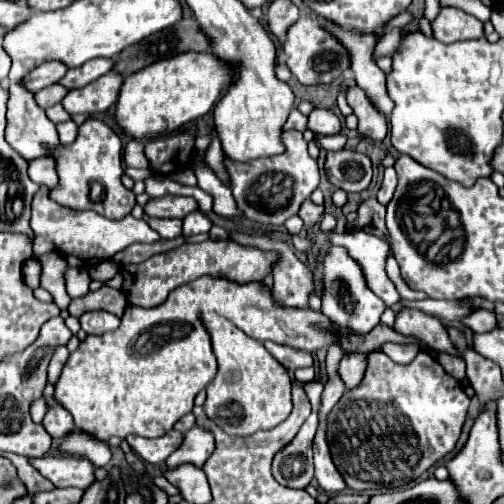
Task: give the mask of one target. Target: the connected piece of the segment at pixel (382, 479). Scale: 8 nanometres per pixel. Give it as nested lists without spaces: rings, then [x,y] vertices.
[[[373,351],[369,355],[365,379],[355,389],[349,389],[341,397],[341,403],[343,407],[333,407],[329,413],[327,439],[333,463],[343,475],[347,487],[361,493],[369,489],[397,489],[409,485],[417,481],[431,465],[451,453],[461,435],[471,397],[463,391],[457,379],[445,373],[429,351],[419,351],[409,365],[397,365],[385,353]]]

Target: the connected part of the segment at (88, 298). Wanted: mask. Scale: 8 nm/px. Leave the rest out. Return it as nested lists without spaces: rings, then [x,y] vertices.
[[[103,285],[99,291],[93,291],[93,293],[87,293],[85,297],[73,299],[71,305],[67,307],[67,311],[73,317],[81,317],[87,311],[103,309],[103,311],[109,311],[117,317],[123,317],[125,307],[127,307],[127,299],[125,299],[123,291],[117,291],[117,289]]]

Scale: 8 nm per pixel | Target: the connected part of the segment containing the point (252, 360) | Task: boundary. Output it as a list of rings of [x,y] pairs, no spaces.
[[[201,313],[201,321],[211,337],[211,347],[219,363],[219,371],[215,379],[207,387],[207,401],[203,405],[205,415],[213,419],[225,433],[229,435],[253,435],[255,431],[265,431],[277,427],[277,423],[285,421],[291,411],[291,379],[287,369],[263,347],[261,341],[247,337],[241,329],[237,329],[229,319],[217,317],[217,313]]]

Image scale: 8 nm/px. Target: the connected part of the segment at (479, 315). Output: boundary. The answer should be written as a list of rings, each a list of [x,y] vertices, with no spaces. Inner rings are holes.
[[[473,311],[469,317],[463,319],[467,327],[471,327],[475,333],[487,333],[497,327],[497,319],[491,311]]]

